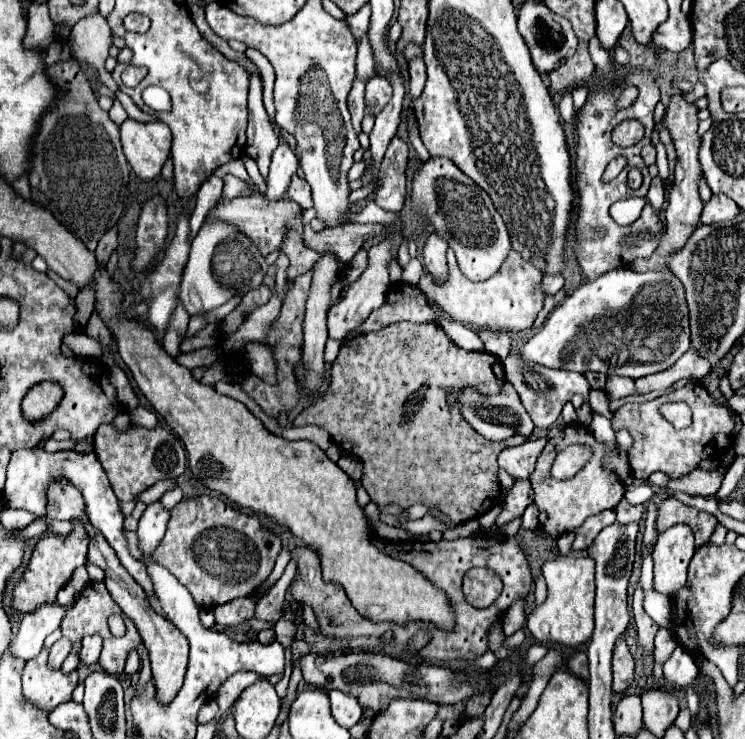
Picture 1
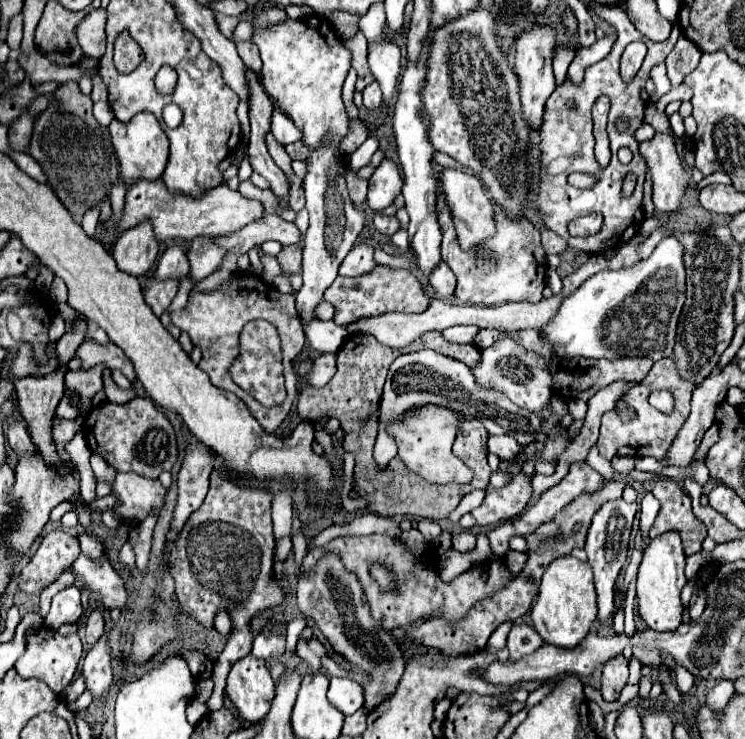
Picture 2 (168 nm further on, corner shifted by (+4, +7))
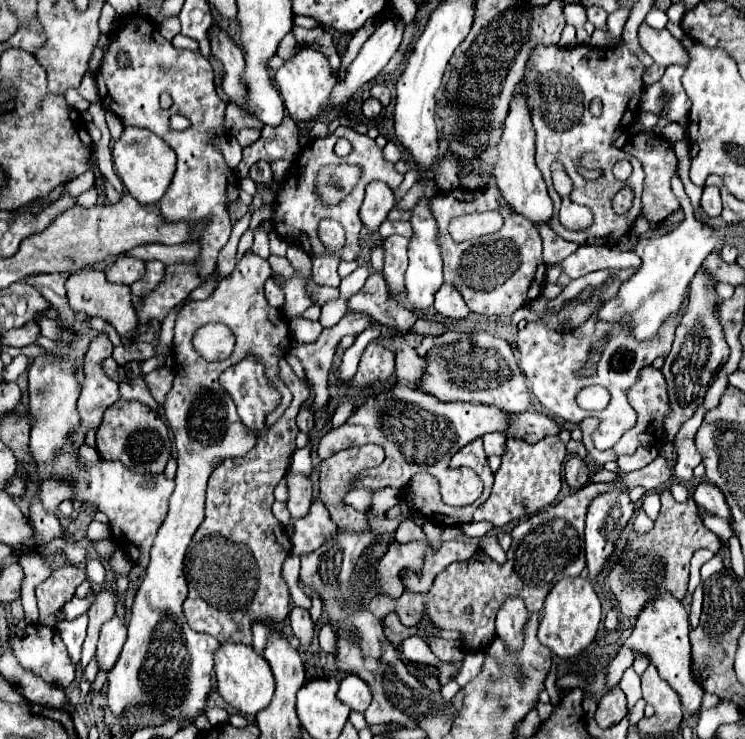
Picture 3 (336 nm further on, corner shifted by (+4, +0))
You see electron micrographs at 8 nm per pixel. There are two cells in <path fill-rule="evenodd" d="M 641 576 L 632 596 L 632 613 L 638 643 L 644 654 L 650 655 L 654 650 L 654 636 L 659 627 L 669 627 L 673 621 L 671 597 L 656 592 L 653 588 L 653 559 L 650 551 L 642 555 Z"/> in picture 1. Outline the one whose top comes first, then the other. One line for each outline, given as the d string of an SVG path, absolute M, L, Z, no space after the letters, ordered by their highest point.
M650 551L642 555L640 580L643 586L644 610L659 627L669 627L673 621L671 597L656 592L653 588L653 559Z
M639 581L632 596L631 612L633 613L638 632L637 641L643 647L644 654L650 655L654 650L654 636L656 636L659 626L648 616L646 610L644 610L642 595L643 586L641 581Z

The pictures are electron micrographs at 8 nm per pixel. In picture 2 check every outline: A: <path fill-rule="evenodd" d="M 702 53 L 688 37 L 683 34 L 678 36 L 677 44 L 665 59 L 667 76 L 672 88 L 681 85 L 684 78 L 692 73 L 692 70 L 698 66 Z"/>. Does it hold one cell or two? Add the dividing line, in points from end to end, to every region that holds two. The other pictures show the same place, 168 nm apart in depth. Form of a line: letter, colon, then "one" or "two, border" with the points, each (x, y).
A: one

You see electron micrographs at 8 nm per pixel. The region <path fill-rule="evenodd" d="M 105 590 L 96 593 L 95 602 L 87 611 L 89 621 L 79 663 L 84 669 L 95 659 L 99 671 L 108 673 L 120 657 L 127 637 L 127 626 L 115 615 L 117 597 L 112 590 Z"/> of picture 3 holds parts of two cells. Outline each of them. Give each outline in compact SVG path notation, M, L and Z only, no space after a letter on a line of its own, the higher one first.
M102 589L96 593L95 602L93 602L92 607L87 611L89 621L79 661L83 669L95 659L97 642L103 624L114 617L115 608L118 606L117 597L112 590L108 589L109 592L105 592L105 590Z
M114 615L108 620L99 634L95 660L99 671L108 673L120 657L122 647L127 637L127 626L119 616Z

